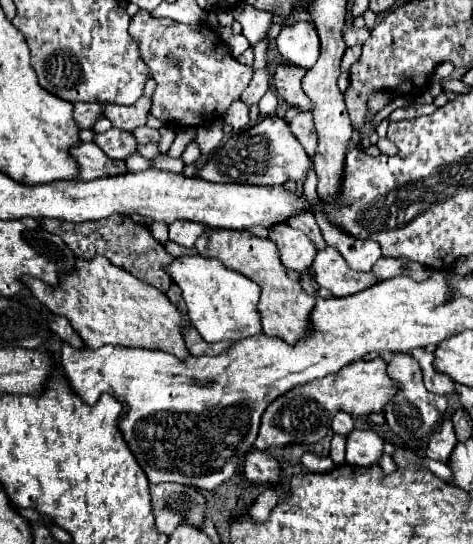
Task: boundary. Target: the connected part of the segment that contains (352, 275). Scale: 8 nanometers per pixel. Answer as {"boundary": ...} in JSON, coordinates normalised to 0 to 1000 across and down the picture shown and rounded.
{"boundary":[[[700,452],[683,456],[666,471],[662,493],[666,493],[670,522],[679,529],[691,529],[712,548],[755,540],[755,537],[763,537],[763,533],[801,518],[801,511],[789,500],[742,496],[734,489],[734,482],[725,478],[725,471]]]}

